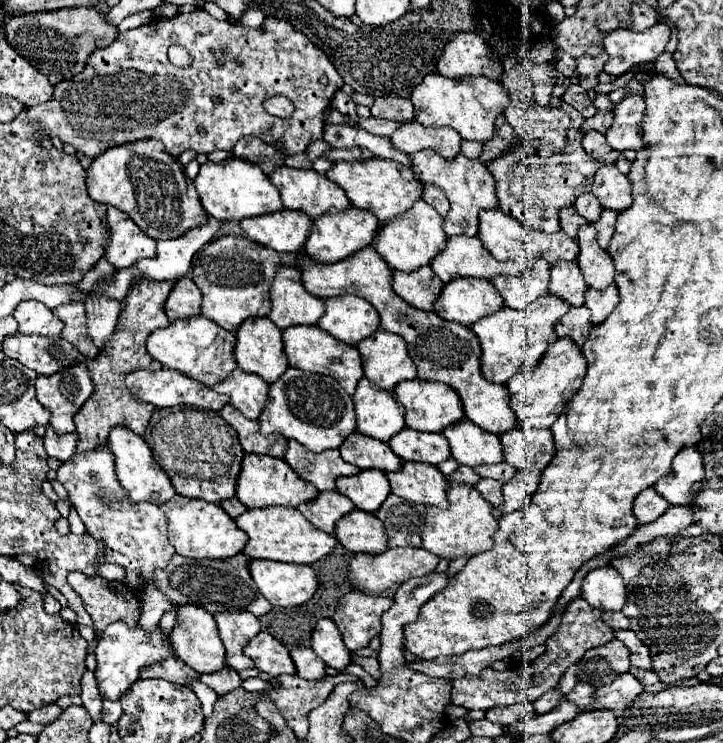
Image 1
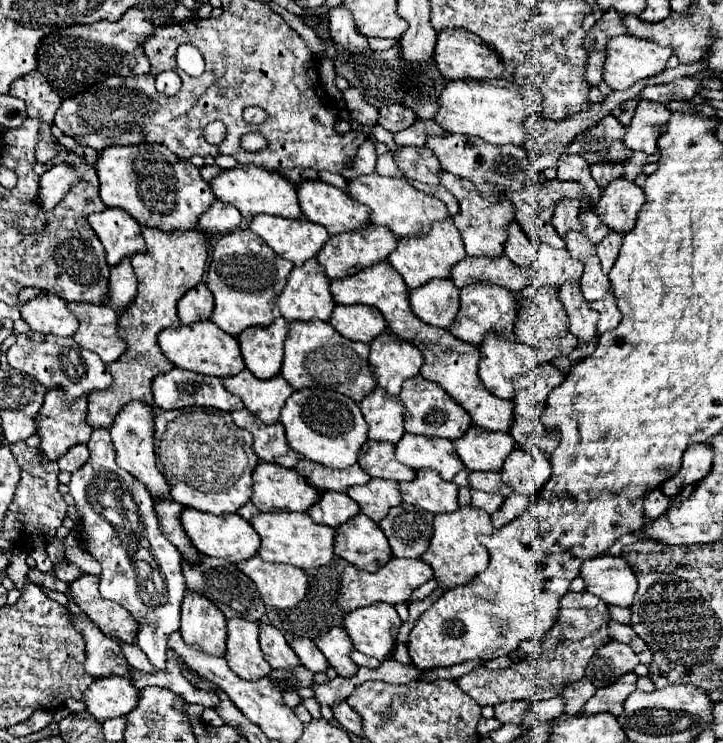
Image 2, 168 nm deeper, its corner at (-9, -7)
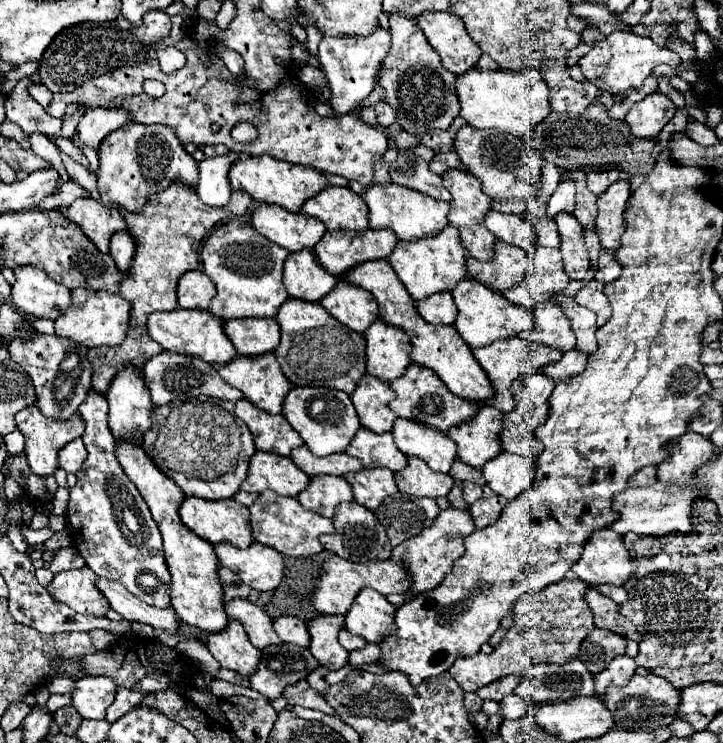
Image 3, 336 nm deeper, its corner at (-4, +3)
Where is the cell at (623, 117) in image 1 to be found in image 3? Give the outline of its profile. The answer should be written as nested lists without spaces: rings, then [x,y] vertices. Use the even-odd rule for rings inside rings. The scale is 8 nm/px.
[[[654,92],[630,108],[626,122],[636,138],[656,138],[660,130],[672,120],[674,112],[674,102],[668,96]]]

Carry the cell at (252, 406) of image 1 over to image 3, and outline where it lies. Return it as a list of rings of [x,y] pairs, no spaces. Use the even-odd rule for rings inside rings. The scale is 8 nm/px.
[[[264,354],[258,358],[246,358],[246,356],[238,356],[228,364],[214,364],[214,368],[218,370],[218,374],[234,388],[242,390],[244,398],[250,400],[254,406],[258,406],[260,410],[266,410],[270,414],[280,414],[282,410],[282,402],[286,398],[286,394],[290,392],[292,384],[288,382],[288,378],[282,374],[280,364],[276,362],[274,354]]]

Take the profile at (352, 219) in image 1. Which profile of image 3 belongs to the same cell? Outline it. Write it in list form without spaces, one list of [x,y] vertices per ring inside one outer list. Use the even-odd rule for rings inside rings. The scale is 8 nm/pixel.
[[[336,230],[336,232],[326,232],[322,236],[322,240],[314,246],[314,254],[318,258],[318,262],[322,264],[324,270],[328,270],[334,276],[342,276],[346,274],[352,266],[366,262],[366,260],[380,260],[386,258],[394,246],[396,246],[398,238],[392,230],[364,230],[364,232],[352,232],[352,230]]]

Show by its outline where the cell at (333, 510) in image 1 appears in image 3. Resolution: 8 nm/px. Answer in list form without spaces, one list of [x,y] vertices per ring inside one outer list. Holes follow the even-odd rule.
[[[312,476],[310,486],[298,494],[298,502],[310,512],[334,518],[342,502],[352,502],[352,490],[340,476]]]

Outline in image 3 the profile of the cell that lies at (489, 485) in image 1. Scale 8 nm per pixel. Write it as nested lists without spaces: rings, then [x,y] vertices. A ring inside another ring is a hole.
[[[464,482],[464,500],[466,504],[474,504],[476,500],[480,498],[488,498],[492,496],[494,490],[490,486],[480,486],[480,484],[474,484],[474,482]]]

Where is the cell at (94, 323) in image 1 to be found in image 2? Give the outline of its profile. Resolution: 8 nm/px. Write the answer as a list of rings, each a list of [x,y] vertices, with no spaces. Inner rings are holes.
[[[123,258],[121,264],[111,268],[109,278],[109,304],[113,310],[123,312],[127,304],[133,302],[133,296],[137,294],[137,280],[133,276],[133,268],[129,264],[129,258]]]

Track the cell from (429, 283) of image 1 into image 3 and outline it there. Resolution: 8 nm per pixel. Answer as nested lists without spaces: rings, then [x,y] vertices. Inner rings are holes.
[[[450,292],[432,294],[420,302],[416,302],[418,314],[430,324],[454,324],[458,316],[458,308]]]

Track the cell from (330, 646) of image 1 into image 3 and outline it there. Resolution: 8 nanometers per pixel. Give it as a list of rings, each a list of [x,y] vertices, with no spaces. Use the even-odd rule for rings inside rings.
[[[320,614],[312,622],[308,622],[310,632],[310,652],[320,660],[328,670],[340,670],[348,662],[348,652],[338,642],[338,632],[344,626],[344,616]]]

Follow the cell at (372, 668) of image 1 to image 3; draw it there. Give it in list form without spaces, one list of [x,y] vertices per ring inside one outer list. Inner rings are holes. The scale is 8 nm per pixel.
[[[342,628],[340,630],[340,634],[338,634],[338,640],[340,640],[340,644],[348,650],[348,652],[352,652],[352,650],[362,650],[364,646],[366,646],[366,642],[364,642],[364,638],[358,638],[358,636],[352,636],[346,628]]]

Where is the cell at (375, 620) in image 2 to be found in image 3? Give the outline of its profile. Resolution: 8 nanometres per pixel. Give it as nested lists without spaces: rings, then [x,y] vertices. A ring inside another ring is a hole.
[[[372,588],[360,590],[346,614],[346,630],[366,642],[378,644],[396,632],[396,606]]]

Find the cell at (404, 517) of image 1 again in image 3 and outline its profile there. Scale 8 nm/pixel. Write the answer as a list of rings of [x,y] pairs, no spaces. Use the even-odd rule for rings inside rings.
[[[396,492],[392,498],[386,498],[374,514],[386,528],[390,544],[398,546],[428,528],[438,512],[440,508],[432,498],[416,498]]]

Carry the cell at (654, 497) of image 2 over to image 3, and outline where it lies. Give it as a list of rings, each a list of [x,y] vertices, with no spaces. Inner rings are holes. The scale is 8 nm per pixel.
[[[644,466],[642,470],[638,470],[638,472],[628,480],[628,486],[630,486],[630,488],[652,486],[654,482],[656,482],[656,468],[654,468],[654,466]]]

